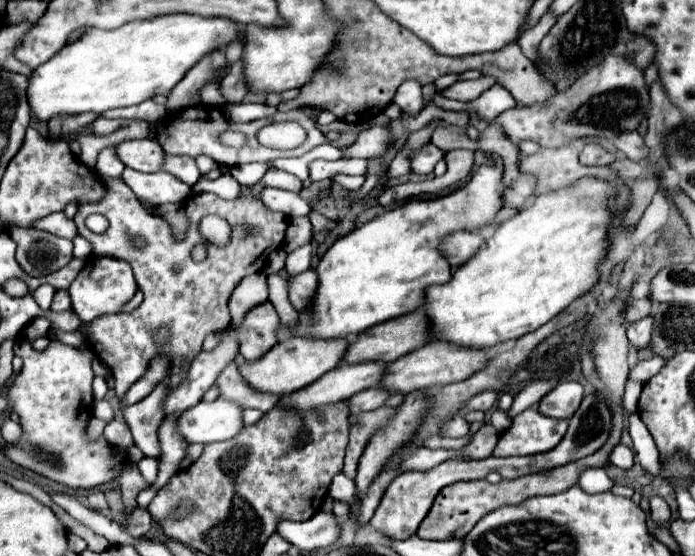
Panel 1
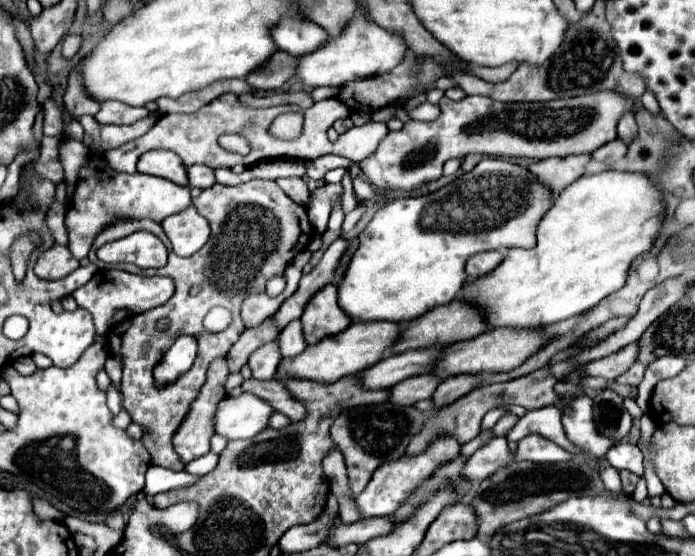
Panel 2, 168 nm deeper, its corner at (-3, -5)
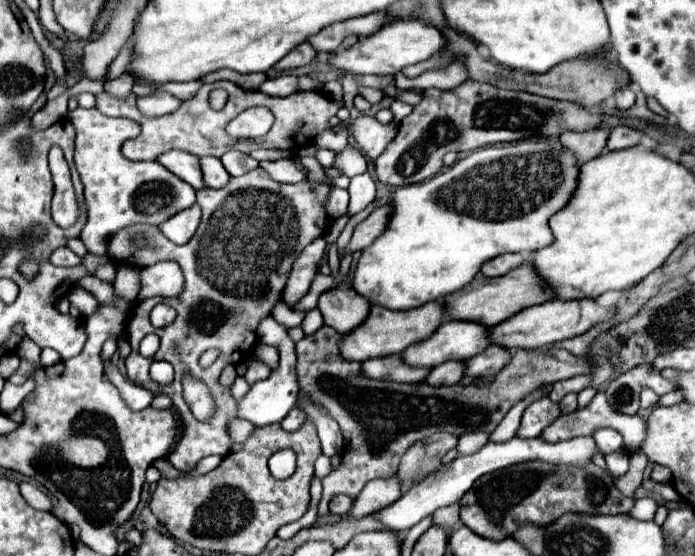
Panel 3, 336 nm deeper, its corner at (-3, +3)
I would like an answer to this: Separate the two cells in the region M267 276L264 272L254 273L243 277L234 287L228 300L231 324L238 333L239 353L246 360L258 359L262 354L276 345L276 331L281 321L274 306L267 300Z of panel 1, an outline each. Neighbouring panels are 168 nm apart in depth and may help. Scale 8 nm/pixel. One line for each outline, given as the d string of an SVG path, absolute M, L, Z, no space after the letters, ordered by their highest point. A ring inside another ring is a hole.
M264 272L250 274L243 277L234 287L228 300L230 326L238 327L251 307L264 303L268 299L266 278Z
M268 300L251 307L235 328L239 353L246 360L258 359L276 345L276 331L280 324L278 314Z

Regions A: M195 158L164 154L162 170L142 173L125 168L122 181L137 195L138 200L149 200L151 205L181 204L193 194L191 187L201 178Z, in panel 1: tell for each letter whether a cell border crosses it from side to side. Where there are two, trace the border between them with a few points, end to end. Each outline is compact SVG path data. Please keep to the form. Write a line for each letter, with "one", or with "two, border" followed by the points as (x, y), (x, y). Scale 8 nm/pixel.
A: two, border (162, 170), (176, 176), (190, 187)

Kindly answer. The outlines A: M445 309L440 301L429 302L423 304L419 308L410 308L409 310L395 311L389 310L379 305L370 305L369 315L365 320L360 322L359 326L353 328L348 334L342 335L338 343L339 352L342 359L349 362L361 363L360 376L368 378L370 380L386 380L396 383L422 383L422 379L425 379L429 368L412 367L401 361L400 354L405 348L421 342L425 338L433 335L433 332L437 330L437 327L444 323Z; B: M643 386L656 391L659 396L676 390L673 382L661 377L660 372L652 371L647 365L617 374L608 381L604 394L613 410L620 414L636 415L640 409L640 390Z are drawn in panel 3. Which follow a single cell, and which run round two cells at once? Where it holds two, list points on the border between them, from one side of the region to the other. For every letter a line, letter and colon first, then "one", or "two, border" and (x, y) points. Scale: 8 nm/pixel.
A: two, border (399, 355), (370, 357), (361, 363)
B: one

